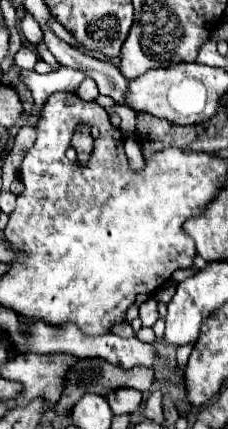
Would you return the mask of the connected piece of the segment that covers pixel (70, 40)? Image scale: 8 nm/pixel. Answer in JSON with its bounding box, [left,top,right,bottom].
[49,18,81,47]

